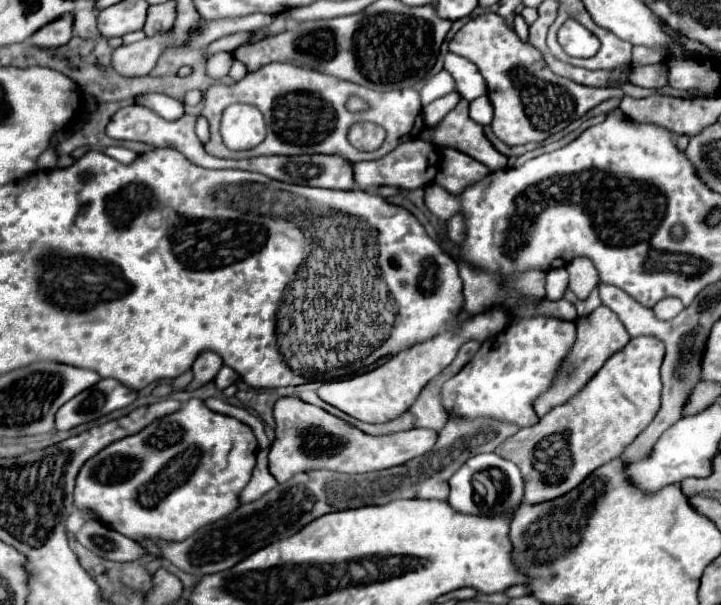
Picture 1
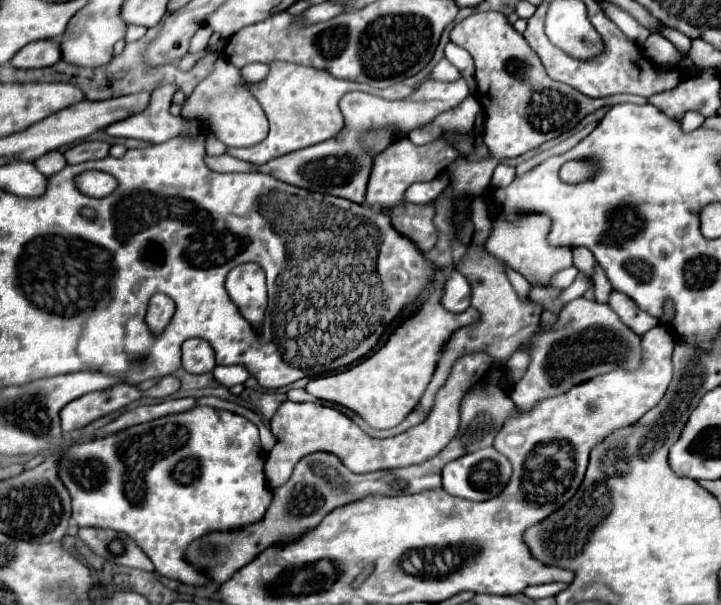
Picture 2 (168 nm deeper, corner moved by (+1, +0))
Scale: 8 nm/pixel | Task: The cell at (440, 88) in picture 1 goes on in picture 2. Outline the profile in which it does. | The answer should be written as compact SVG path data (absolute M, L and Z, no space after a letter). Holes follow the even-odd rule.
M442 59L442 61L434 67L434 71L430 73L428 79L452 83L452 81L458 81L458 79L460 79L460 73L458 73L458 69L456 69L448 59Z

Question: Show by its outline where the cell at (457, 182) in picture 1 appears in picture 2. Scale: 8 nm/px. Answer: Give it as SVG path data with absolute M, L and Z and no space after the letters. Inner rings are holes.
M498 11L474 13L460 21L452 33L450 41L466 49L476 65L476 99L484 107L484 115L488 115L488 125L498 125L500 133L490 143L490 159L480 159L469 162L465 157L458 158L446 169L450 177L450 187L454 199L458 197L478 197L482 191L488 189L492 171L496 169L498 161L504 157L520 157L530 149L536 149L536 139L540 145L562 135L564 131L576 127L588 113L616 103L636 103L644 105L646 99L640 95L610 95L610 97L584 97L580 91L568 87L566 83L552 81L544 65L540 63L538 55L530 49L526 39L508 23L506 15Z

